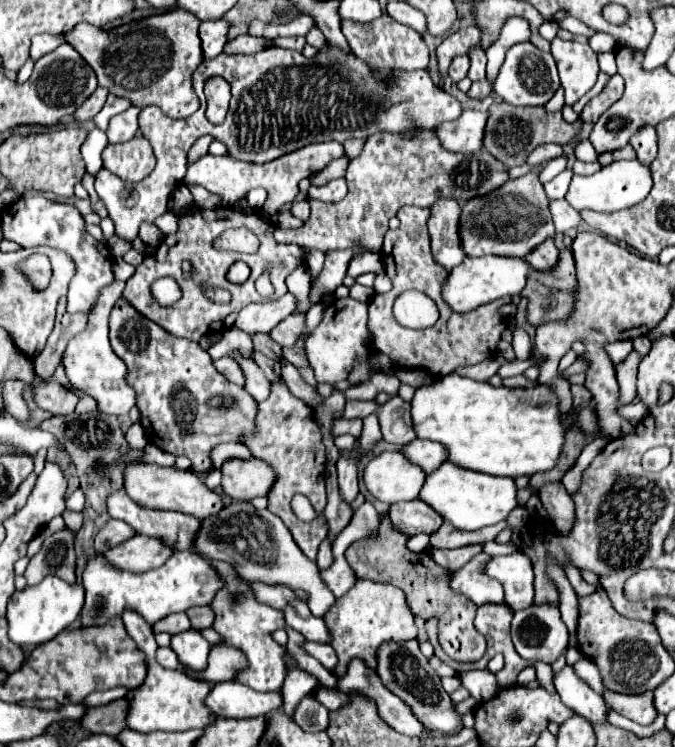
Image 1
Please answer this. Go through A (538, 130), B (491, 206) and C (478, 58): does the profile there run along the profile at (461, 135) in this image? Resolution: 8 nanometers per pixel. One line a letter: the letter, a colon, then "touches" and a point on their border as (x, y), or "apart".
A: touches (484, 129)
B: apart
C: apart

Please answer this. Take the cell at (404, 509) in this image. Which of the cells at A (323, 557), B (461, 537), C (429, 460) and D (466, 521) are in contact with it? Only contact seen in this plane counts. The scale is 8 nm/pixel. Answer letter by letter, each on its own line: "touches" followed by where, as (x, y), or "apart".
A: apart
B: touches (437, 529)
C: apart
D: touches (433, 508)

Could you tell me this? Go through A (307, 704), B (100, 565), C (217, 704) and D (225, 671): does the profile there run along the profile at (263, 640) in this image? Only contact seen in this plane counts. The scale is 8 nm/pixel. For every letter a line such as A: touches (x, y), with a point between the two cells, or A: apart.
A: apart
B: touches (220, 575)
C: touches (254, 688)
D: touches (244, 655)

